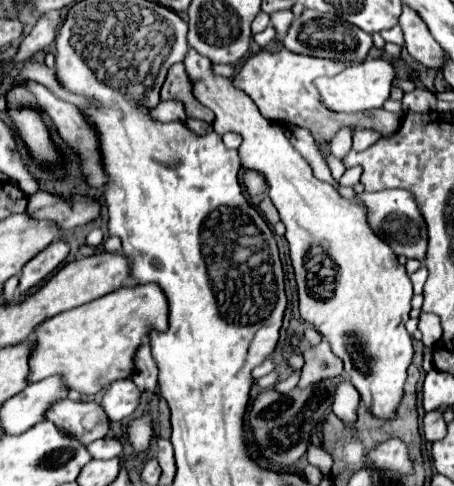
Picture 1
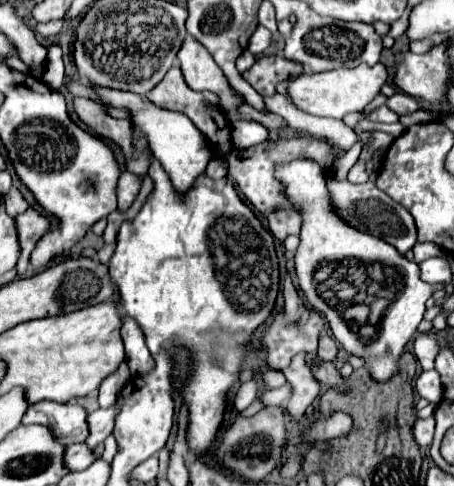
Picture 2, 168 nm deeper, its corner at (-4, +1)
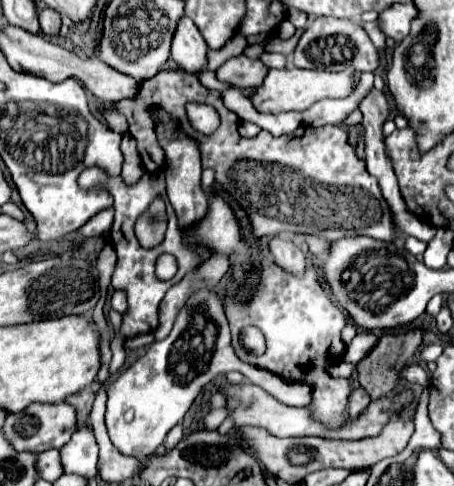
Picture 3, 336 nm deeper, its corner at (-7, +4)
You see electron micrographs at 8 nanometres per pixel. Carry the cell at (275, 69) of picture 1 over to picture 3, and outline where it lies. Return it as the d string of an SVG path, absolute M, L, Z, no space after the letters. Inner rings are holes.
M245 54L229 58L217 68L217 80L235 88L259 86L267 74L267 66L261 60L251 60Z

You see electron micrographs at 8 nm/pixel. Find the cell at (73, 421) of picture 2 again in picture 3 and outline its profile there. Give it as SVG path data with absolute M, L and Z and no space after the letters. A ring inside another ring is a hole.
M67 402L31 404L31 408L25 408L23 412L9 414L1 430L15 450L39 454L39 452L45 452L51 448L61 448L63 444L67 444L67 440L75 432L75 408L69 406Z

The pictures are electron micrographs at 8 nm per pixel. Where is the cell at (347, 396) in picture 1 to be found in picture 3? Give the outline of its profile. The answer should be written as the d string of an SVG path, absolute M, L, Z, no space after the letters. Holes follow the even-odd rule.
M359 332L351 340L351 344L347 344L347 350L345 350L341 360L345 360L345 362L359 362L361 358L365 358L371 352L371 348L375 344L377 344L377 336L373 332Z

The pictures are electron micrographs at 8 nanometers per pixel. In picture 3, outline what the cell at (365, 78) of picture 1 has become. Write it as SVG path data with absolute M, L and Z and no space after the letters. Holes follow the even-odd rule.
M295 66L283 68L283 70L269 68L267 76L263 78L263 84L253 88L253 94L249 96L249 100L253 102L257 112L265 112L265 114L305 110L323 98L347 98L353 92L351 74L353 74L353 70L321 72L321 70L301 70Z

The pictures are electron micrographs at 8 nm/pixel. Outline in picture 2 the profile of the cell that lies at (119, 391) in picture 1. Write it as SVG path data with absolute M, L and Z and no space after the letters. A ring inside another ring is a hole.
M108 407L108 409L96 409L94 413L90 413L88 423L90 423L90 435L86 439L88 447L96 447L98 443L102 443L114 427L114 419L116 419L116 407Z

